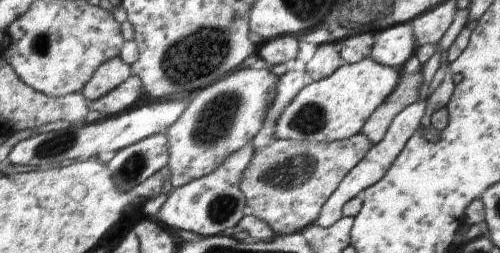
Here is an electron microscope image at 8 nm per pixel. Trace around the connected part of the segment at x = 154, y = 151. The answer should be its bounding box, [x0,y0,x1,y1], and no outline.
[106,132,168,192]

